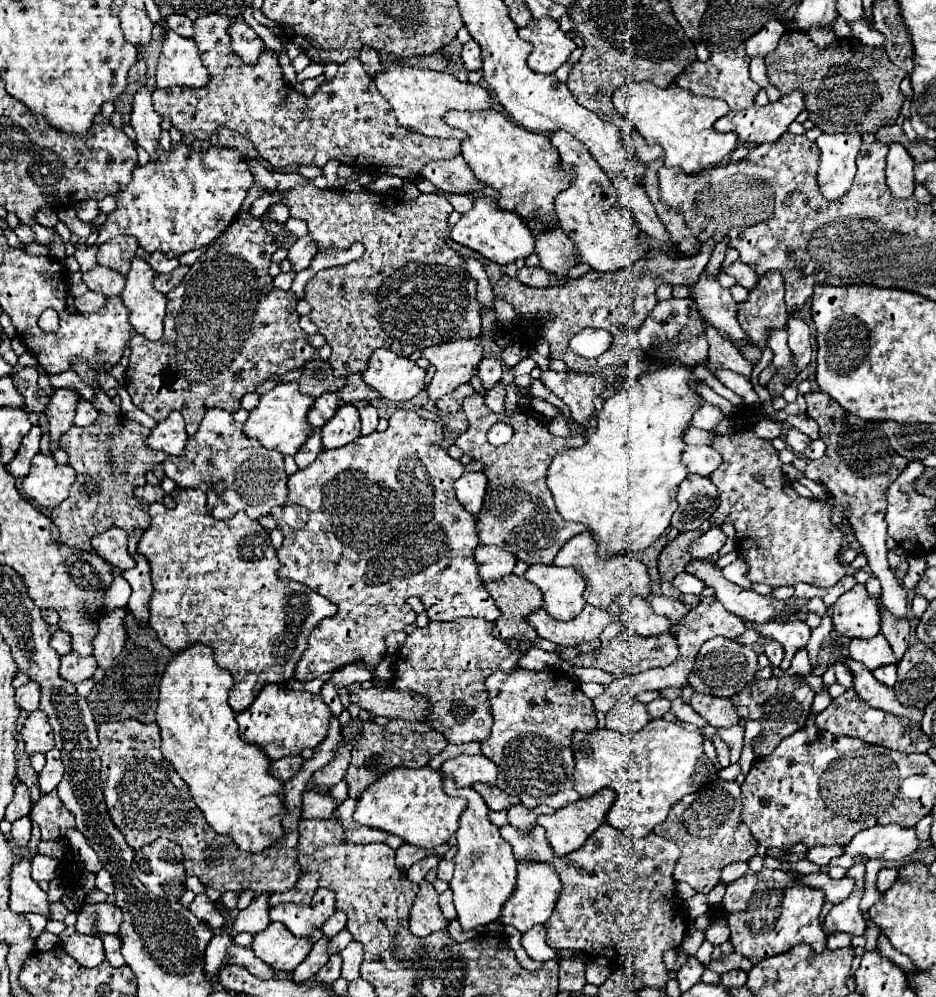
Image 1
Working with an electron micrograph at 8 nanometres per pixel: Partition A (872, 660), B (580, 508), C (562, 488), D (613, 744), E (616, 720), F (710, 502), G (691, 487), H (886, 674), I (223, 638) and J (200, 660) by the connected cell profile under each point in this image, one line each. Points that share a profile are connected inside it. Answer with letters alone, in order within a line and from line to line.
A
B C
D
E
F G
H
I
J

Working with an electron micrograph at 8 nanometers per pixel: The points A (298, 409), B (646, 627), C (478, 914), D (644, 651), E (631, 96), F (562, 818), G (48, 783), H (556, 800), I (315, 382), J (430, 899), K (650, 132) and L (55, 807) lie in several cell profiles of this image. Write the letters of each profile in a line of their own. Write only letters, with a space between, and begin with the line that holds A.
A
B
C
D
E K
F
G
H
I
J
L

